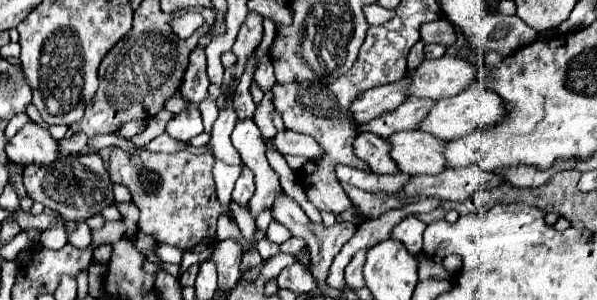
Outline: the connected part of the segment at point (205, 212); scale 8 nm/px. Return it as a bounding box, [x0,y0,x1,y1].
[110,149,226,251]

